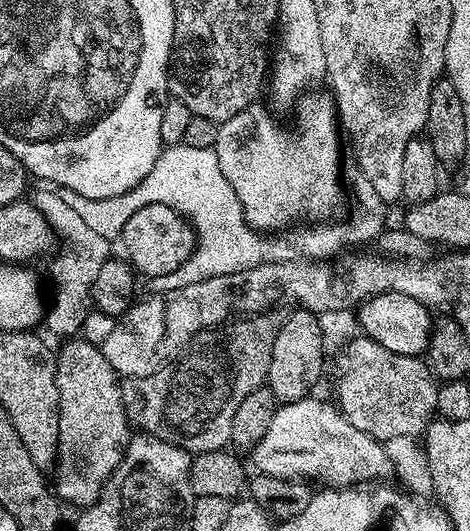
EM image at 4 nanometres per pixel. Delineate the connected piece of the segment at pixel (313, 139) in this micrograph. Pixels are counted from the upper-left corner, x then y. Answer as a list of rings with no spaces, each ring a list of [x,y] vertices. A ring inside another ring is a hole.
[[[318,90],[297,100],[298,128],[294,135],[277,127],[273,117],[259,105],[246,107],[218,128],[213,148],[220,161],[220,173],[232,185],[247,224],[256,231],[277,233],[287,230],[295,221],[325,220],[322,218],[342,195],[338,113],[333,94]]]

